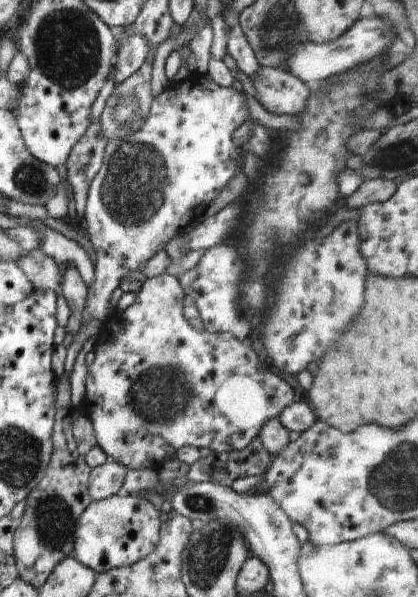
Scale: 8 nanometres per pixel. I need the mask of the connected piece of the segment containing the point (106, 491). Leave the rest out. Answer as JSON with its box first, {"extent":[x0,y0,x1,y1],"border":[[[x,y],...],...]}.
{"extent":[87,457,127,501],"border":[[[107,457],[100,466],[94,467],[90,471],[87,488],[91,500],[99,501],[116,495],[123,486],[127,470],[123,464],[116,462],[112,457]]]}

